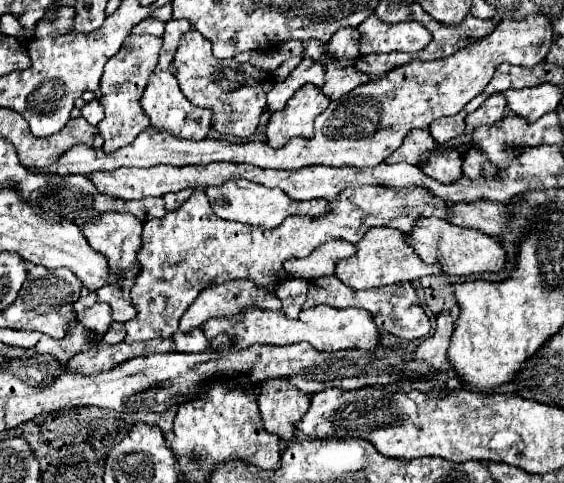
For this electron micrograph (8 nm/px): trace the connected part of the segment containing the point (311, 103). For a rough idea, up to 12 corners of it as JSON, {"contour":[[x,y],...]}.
{"contour":[[306,83],[286,111],[268,121],[268,145],[312,137],[314,119],[330,103],[320,87]]}

